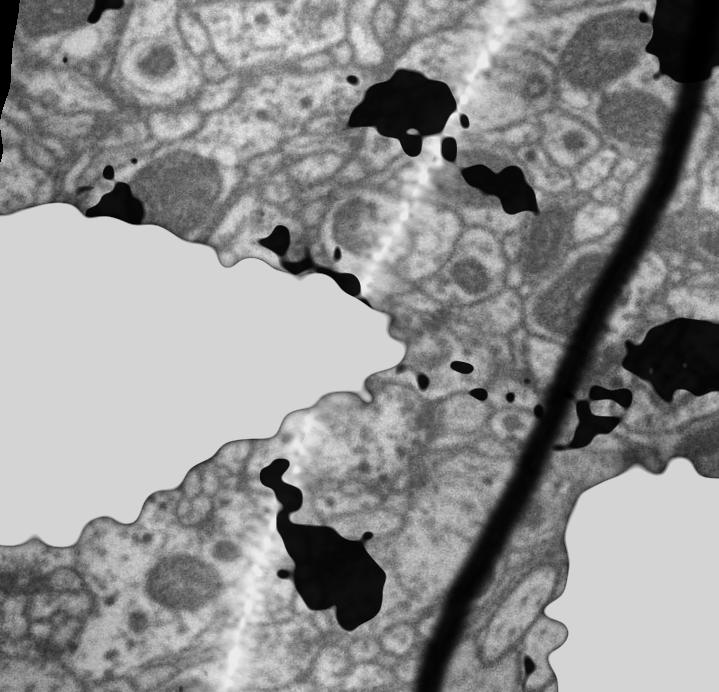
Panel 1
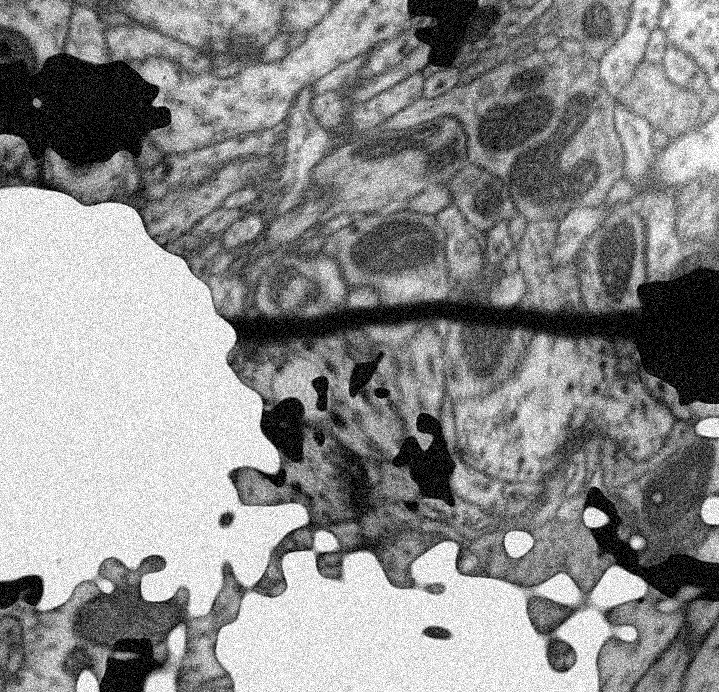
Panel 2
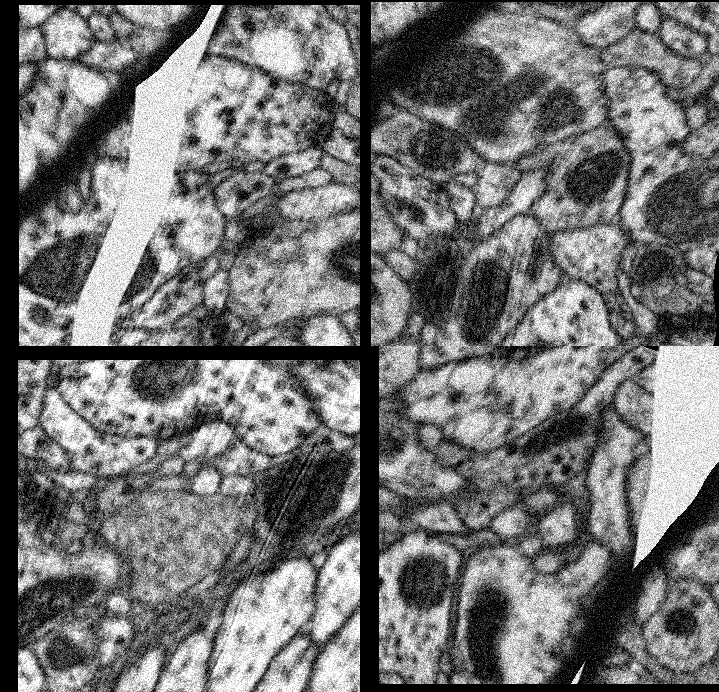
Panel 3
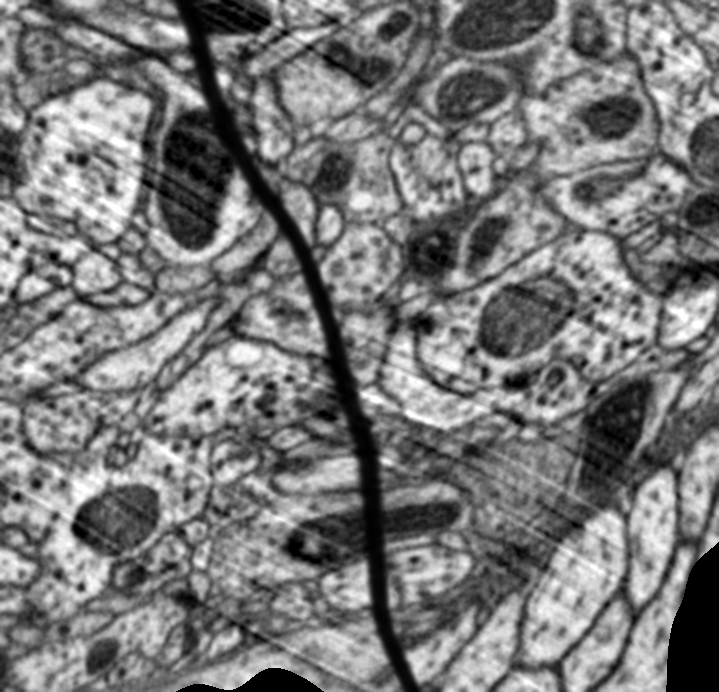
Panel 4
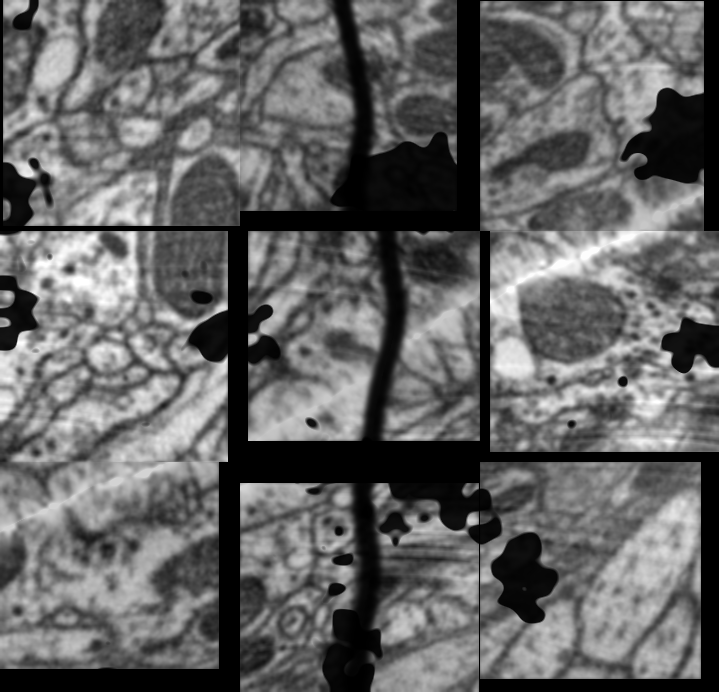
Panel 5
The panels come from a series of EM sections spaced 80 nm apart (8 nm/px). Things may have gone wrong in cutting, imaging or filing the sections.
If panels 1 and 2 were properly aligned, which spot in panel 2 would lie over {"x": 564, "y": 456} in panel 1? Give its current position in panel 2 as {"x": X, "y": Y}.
{"x": 555, "y": 533}

